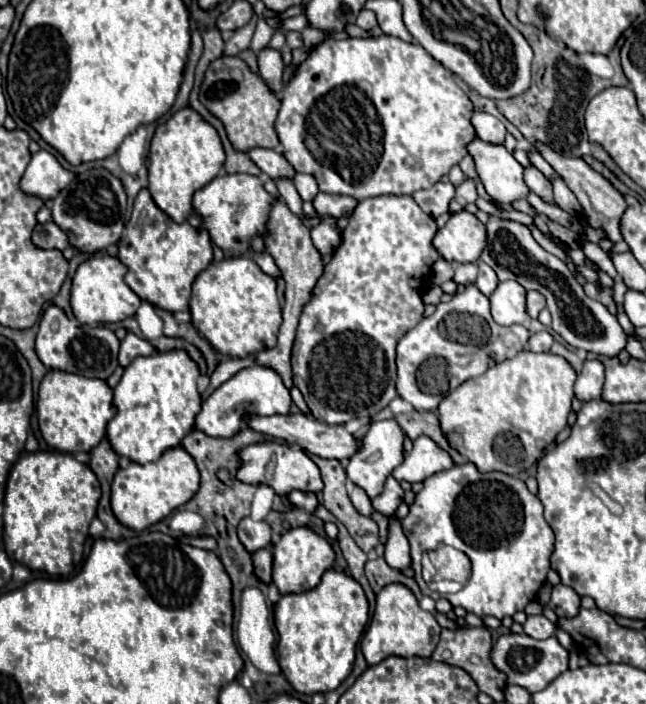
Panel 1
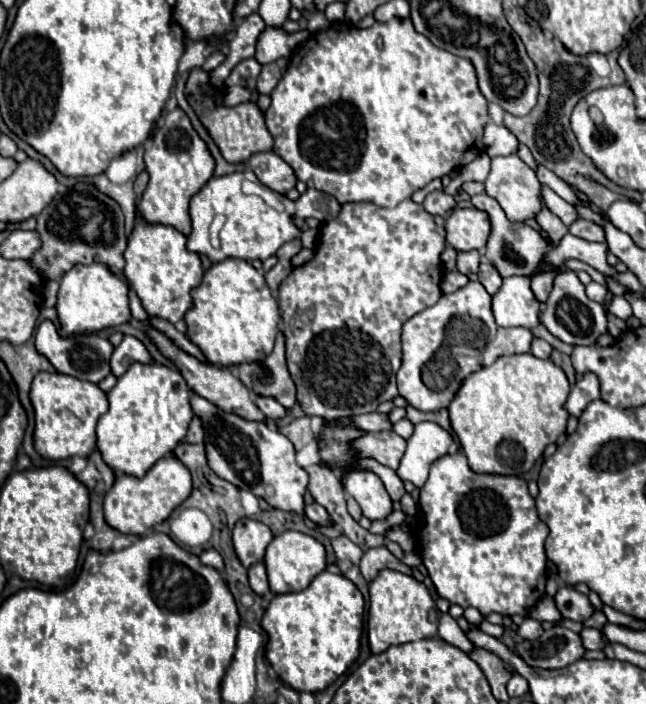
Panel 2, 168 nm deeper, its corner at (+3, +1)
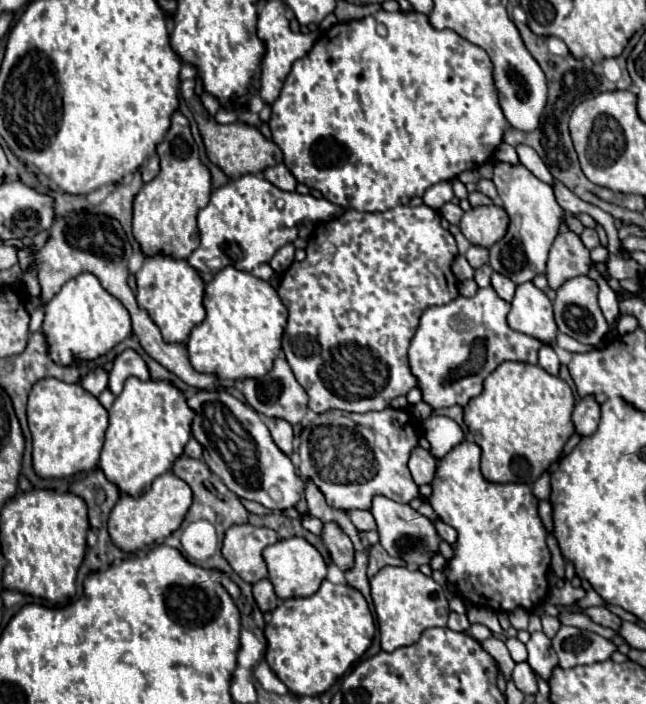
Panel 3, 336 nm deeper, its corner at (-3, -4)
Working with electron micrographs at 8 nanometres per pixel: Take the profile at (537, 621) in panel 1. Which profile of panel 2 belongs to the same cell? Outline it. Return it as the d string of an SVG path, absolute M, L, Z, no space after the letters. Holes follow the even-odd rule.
M526 618L526 620L522 622L522 626L520 626L518 632L520 632L520 636L522 636L524 640L536 640L536 638L542 636L544 628L542 628L542 624L540 624L538 620L534 620L534 618Z

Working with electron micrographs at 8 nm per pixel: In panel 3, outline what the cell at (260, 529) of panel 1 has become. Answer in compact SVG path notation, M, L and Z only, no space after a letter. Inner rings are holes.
M234 525L226 531L222 543L222 555L230 567L250 585L266 579L268 569L262 559L264 547L278 541L278 533L268 527L256 525Z

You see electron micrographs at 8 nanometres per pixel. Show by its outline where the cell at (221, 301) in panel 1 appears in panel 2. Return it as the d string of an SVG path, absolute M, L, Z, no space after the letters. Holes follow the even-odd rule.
M240 258L212 264L200 286L192 290L192 308L184 316L188 338L204 352L210 364L230 366L268 356L278 334L278 302L272 298L262 272Z

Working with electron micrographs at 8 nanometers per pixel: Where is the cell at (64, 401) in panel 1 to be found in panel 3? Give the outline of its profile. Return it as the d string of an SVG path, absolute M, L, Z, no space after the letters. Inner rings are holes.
M40 379L28 397L28 429L32 433L32 467L42 479L62 479L98 467L108 413L100 401L78 383Z

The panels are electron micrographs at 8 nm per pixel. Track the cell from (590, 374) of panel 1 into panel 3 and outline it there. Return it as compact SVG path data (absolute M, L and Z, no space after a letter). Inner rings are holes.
M580 399L572 413L574 431L580 437L594 435L598 429L598 421L600 421L600 405L596 403L596 399Z

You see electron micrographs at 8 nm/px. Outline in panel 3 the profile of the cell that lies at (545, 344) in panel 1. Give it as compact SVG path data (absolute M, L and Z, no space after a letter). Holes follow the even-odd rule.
M544 345L544 347L540 349L540 361L538 361L538 365L540 365L544 371L548 371L550 375L558 375L558 371L560 371L558 355L556 355L554 349L548 347L548 345Z

